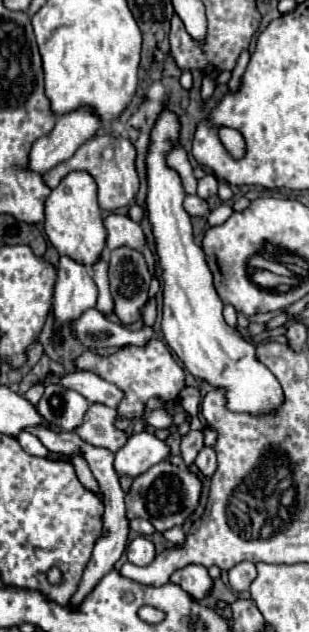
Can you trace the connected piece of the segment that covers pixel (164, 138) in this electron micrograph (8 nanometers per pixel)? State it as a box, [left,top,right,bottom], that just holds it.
[147,110,285,416]

